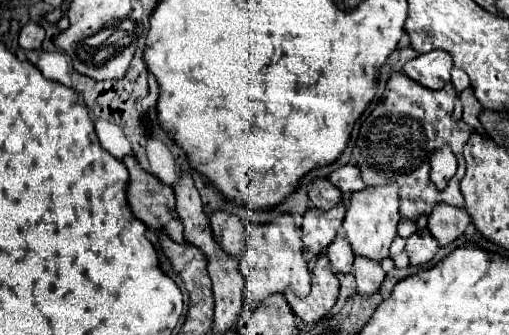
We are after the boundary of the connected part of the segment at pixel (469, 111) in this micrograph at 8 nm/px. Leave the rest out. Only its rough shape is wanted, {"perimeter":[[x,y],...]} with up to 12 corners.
{"perimeter":[[465,89],[459,97],[463,103],[463,119],[475,131],[481,129],[481,103],[473,89]]}

